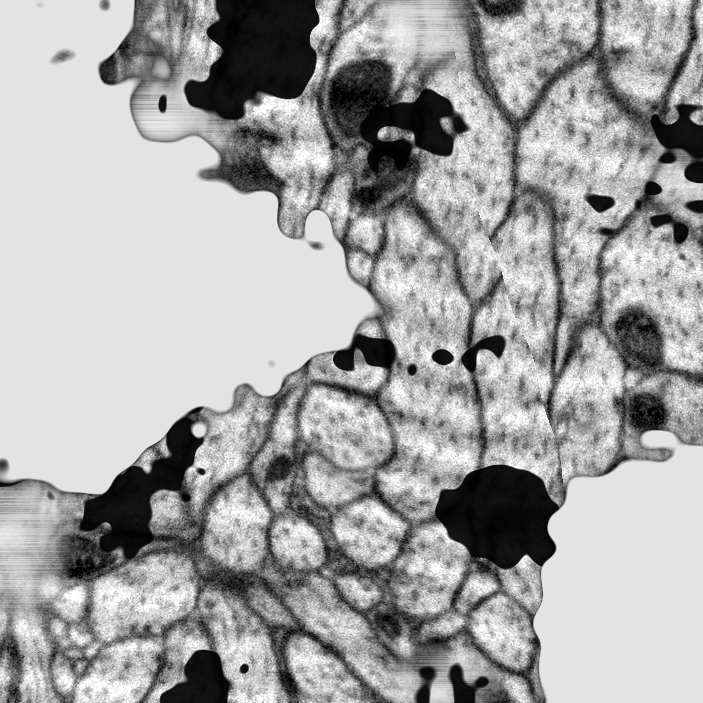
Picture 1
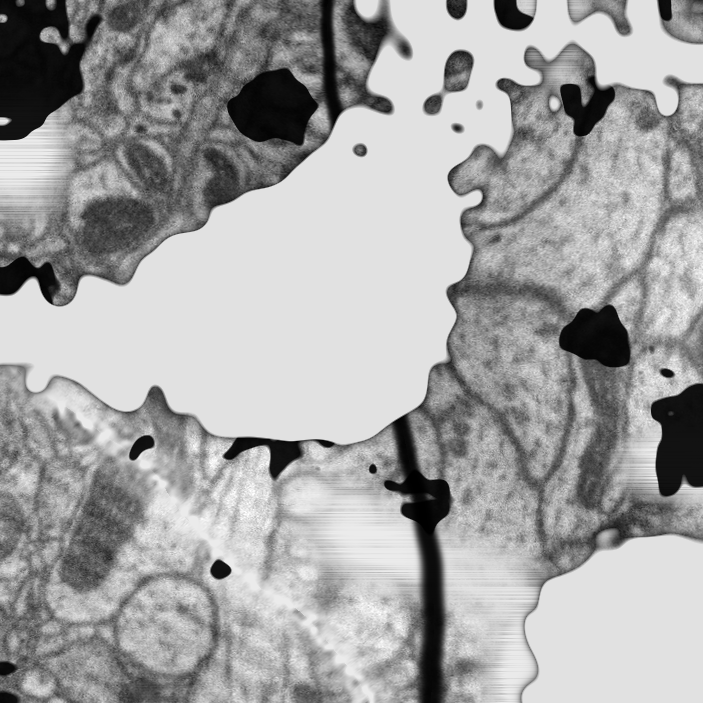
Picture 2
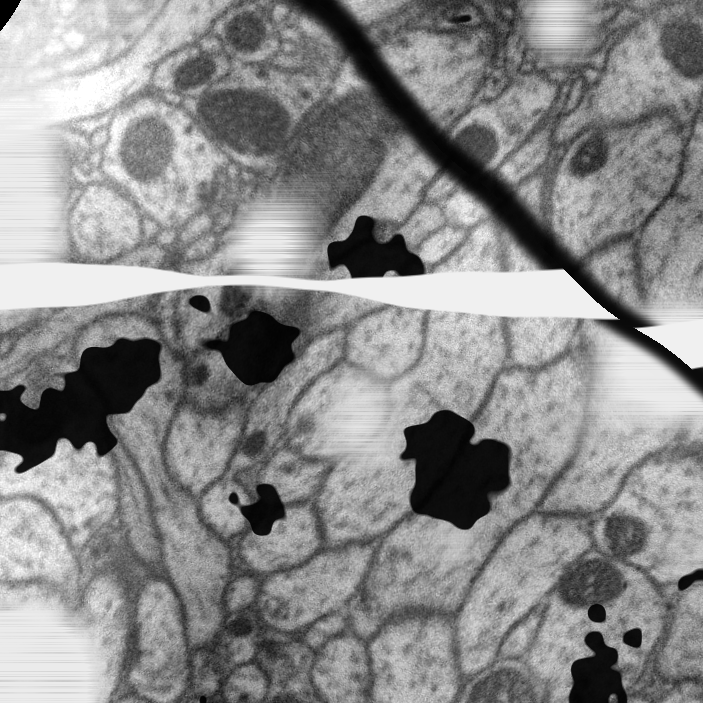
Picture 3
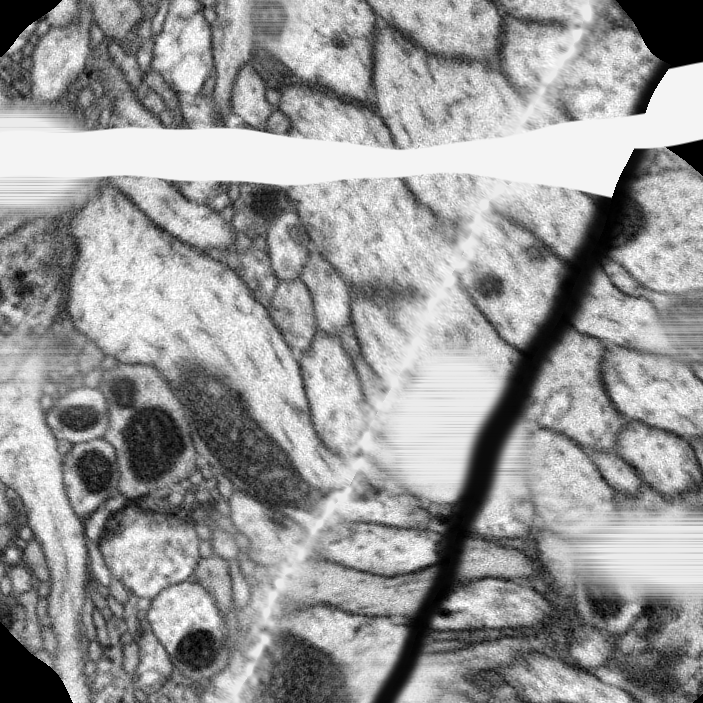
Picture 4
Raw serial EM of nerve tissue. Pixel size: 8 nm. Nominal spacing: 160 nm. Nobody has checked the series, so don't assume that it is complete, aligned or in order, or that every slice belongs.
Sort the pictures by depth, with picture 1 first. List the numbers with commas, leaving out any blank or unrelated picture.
1, 3, 4, 2

